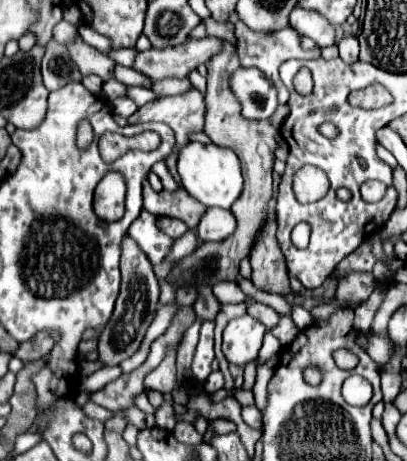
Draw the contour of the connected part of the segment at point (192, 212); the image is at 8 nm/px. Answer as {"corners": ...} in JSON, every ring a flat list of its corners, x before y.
{"corners":[[146,178,143,181,143,207,155,215,165,215,165,217,175,217,181,219,183,223,187,223,189,229,193,229,201,215,205,213,207,207,203,207,201,203,197,203,185,189,179,191,161,191,161,193,153,193,151,185]]}

